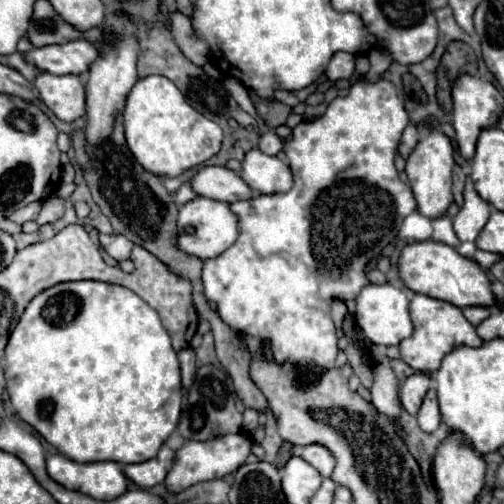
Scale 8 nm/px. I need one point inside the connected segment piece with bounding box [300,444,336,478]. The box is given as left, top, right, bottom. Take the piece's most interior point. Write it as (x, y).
(318, 456)

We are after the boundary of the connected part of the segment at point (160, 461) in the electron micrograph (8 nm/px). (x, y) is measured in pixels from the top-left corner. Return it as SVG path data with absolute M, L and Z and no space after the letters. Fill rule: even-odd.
M164 444L154 458L150 458L146 462L140 462L140 464L126 464L124 466L124 474L136 486L152 488L152 486L164 482L166 474L172 468L172 460L174 460L174 450Z

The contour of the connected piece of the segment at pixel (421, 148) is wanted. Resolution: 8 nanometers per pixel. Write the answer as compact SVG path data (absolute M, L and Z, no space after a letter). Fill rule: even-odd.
M432 132L418 142L414 152L406 160L406 176L416 198L416 210L426 218L440 218L446 214L448 206L454 202L452 198L452 166L454 166L454 148L450 138L442 132Z

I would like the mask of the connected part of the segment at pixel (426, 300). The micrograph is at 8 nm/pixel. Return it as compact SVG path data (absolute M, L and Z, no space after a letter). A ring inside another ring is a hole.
M416 294L410 302L410 318L414 322L414 334L400 342L400 356L408 366L412 366L418 372L430 372L430 374L436 372L440 368L442 358L460 344L468 344L468 346L482 344L474 326L464 318L462 310L450 302Z

